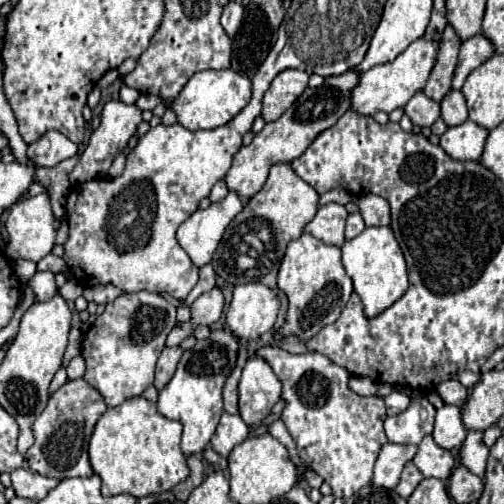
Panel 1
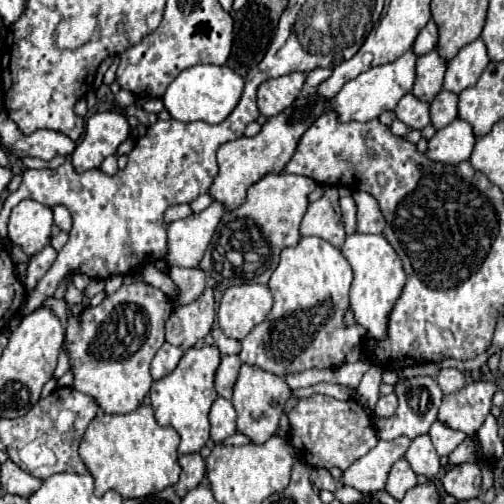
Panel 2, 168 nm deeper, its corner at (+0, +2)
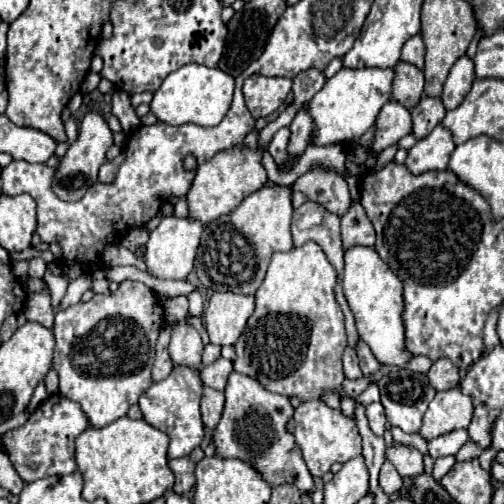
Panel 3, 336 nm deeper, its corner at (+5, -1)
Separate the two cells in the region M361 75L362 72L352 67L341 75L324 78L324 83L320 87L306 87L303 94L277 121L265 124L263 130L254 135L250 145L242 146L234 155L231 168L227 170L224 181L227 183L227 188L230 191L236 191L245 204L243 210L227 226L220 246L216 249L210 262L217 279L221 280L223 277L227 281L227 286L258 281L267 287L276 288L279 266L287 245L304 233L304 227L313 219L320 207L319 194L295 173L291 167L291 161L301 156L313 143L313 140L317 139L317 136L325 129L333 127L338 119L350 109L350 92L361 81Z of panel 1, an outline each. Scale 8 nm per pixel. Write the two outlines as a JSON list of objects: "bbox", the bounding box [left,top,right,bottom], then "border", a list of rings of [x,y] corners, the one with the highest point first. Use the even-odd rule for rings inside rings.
[{"bbox":[224,67,362,201],"border":[[[352,67],[341,75],[324,78],[320,87],[306,87],[295,103],[263,130],[255,134],[250,145],[242,146],[234,155],[231,168],[227,170],[224,181],[230,191],[236,191],[244,201],[255,196],[266,183],[271,166],[276,163],[290,163],[301,156],[325,129],[333,127],[350,109],[350,92],[361,81],[362,72]]]},{"bbox":[210,163,319,289],"border":[[[276,163],[271,166],[265,185],[255,196],[245,201],[243,210],[227,226],[223,239],[220,241],[220,246],[212,257],[210,265],[213,266],[217,279],[221,280],[221,277],[223,277],[227,281],[227,286],[258,281],[275,289],[279,266],[285,255],[286,247],[289,242],[294,241],[304,233],[304,227],[319,210],[319,198],[317,191],[295,173],[290,163]]]}]

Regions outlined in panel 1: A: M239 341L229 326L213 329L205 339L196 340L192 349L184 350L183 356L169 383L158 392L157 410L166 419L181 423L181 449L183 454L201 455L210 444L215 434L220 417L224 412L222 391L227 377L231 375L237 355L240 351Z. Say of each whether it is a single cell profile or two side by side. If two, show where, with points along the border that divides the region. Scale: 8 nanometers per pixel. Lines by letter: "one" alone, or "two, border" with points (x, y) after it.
A: one

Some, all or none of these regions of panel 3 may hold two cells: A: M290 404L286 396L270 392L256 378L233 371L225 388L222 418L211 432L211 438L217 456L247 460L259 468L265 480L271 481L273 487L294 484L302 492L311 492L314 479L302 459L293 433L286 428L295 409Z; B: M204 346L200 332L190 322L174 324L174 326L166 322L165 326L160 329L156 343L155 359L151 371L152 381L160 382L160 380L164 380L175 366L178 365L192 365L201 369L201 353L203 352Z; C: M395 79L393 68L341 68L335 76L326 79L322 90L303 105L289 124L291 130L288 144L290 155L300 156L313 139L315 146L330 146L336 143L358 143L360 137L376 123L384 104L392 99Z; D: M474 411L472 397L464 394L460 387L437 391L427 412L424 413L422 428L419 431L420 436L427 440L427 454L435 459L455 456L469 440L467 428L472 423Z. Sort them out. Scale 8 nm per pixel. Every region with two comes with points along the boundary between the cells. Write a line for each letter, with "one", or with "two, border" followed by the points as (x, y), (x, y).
A: one
B: two, border (171, 325), (167, 351), (175, 365)
C: two, border (307, 105), (309, 114), (314, 122), (310, 134), (311, 138)
D: two, border (466, 430), (454, 429), (427, 440)

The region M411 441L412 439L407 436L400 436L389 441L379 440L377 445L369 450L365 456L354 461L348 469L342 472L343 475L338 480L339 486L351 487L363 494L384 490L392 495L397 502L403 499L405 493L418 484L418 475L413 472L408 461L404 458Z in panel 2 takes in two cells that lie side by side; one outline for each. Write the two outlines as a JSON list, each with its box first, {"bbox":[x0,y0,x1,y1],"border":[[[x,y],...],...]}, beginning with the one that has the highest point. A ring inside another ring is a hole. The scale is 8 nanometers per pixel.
[{"bbox":[339,436,412,494],"border":[[[400,436],[389,441],[379,440],[373,449],[343,471],[339,486],[351,487],[368,494],[383,491],[395,462],[404,458],[412,439]]]},{"bbox":[384,458,418,502],"border":[[[401,458],[392,466],[384,491],[387,491],[398,502],[403,499],[409,489],[416,487],[418,484],[417,476],[408,461],[405,458]]]}]

